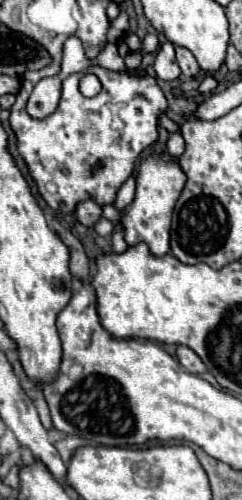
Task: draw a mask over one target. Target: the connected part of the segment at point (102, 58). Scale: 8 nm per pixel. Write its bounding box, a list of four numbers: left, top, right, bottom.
[92,45,138,75]

